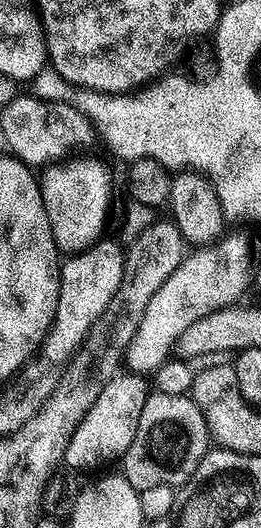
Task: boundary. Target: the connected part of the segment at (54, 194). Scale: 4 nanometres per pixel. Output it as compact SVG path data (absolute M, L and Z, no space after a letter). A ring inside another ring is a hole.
M93 160L69 163L48 167L40 179L43 203L50 227L53 228L54 242L65 254L86 250L104 235L102 232L111 198L111 178L101 163Z

